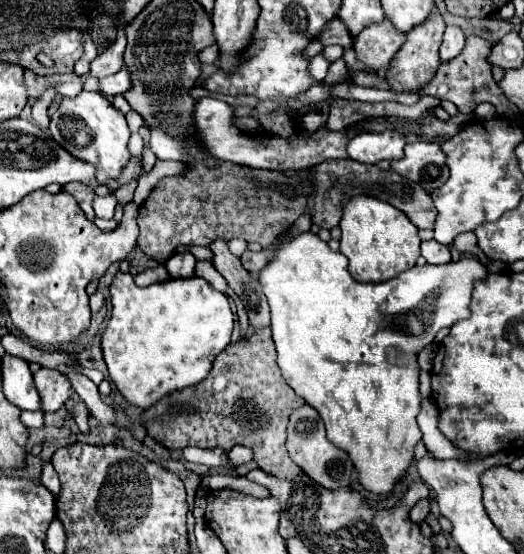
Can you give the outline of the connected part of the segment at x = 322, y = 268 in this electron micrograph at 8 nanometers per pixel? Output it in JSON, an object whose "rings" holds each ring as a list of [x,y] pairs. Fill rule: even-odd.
{"rings":[[[287,230],[287,234],[281,234],[277,248],[273,250],[273,258],[267,262],[267,266],[259,272],[259,284],[261,290],[271,306],[271,332],[273,332],[273,342],[277,348],[277,364],[283,372],[283,378],[289,382],[289,386],[295,390],[295,394],[299,394],[303,400],[307,400],[307,404],[311,404],[319,416],[325,422],[327,428],[327,438],[341,450],[349,452],[349,456],[353,458],[355,468],[359,470],[359,482],[365,490],[375,492],[375,494],[387,494],[393,490],[395,482],[405,476],[405,470],[409,468],[411,460],[413,460],[413,450],[417,446],[417,442],[421,442],[421,430],[417,428],[417,414],[421,408],[421,394],[419,394],[419,364],[417,364],[417,354],[433,342],[435,334],[441,328],[449,328],[453,326],[457,320],[463,320],[469,316],[469,302],[471,302],[471,290],[473,290],[473,280],[485,278],[487,270],[479,260],[473,258],[461,258],[459,262],[449,262],[443,266],[413,266],[405,272],[401,272],[401,276],[395,276],[387,282],[381,284],[363,284],[351,278],[351,274],[347,272],[347,258],[341,252],[333,252],[327,242],[323,242],[315,232],[301,232],[301,234],[289,234],[291,230]]]}

